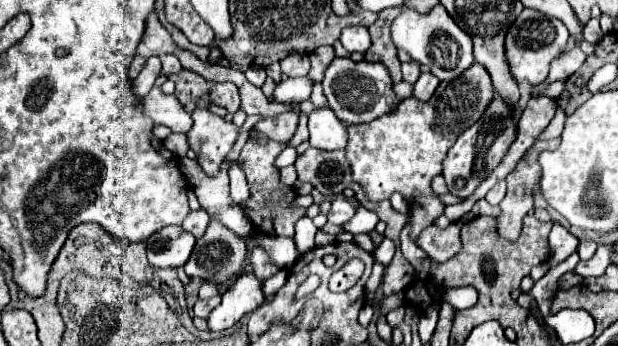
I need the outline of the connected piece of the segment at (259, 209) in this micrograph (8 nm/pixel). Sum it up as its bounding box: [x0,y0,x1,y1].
[237,113,309,237]

